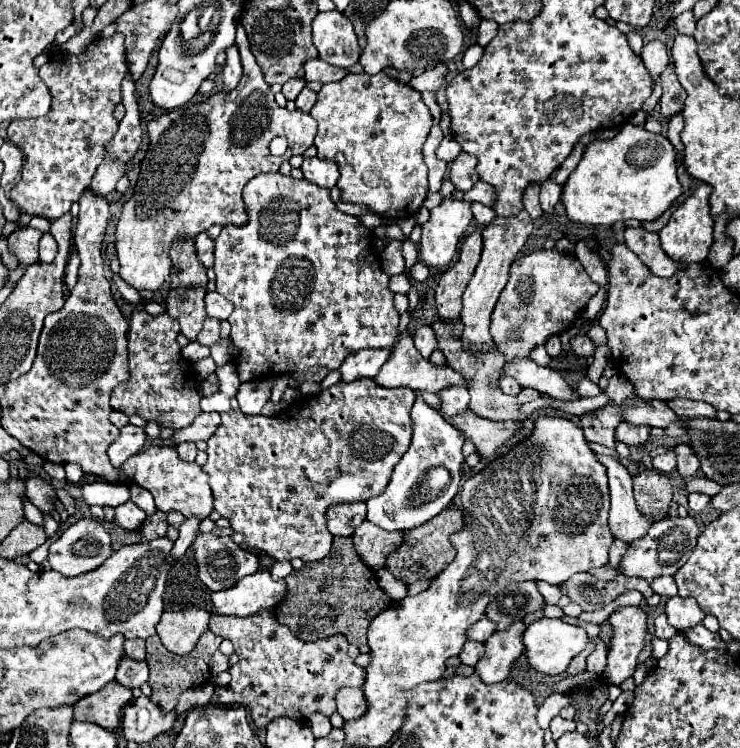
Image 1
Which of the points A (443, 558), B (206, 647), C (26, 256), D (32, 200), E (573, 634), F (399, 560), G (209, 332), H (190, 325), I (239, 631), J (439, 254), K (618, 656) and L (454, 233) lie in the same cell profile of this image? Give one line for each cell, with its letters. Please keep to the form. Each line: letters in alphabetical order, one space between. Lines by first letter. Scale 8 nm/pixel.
A F
B
C
D
E
G
H
I
J L
K

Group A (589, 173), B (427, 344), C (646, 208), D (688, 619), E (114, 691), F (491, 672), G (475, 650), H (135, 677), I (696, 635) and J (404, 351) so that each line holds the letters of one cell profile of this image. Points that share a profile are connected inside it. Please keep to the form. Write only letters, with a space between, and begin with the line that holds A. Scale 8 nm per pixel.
A C
B
D
E
F
G
H
I
J

